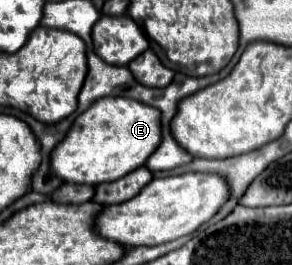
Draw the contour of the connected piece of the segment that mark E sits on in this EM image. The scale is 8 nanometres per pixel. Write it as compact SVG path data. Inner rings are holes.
M107 96L75 118L69 134L51 154L51 170L63 182L97 186L145 166L161 140L161 114L157 108L123 96Z

